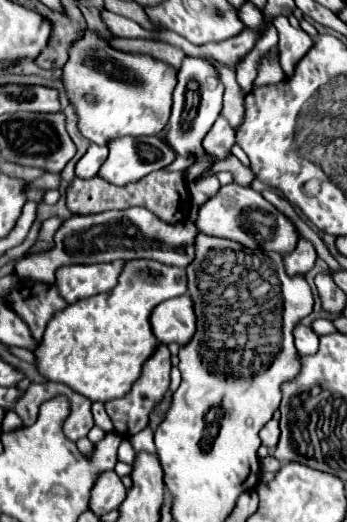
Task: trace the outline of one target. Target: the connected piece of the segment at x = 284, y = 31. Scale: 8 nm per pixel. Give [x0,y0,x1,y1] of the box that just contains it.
[274,17,312,75]

